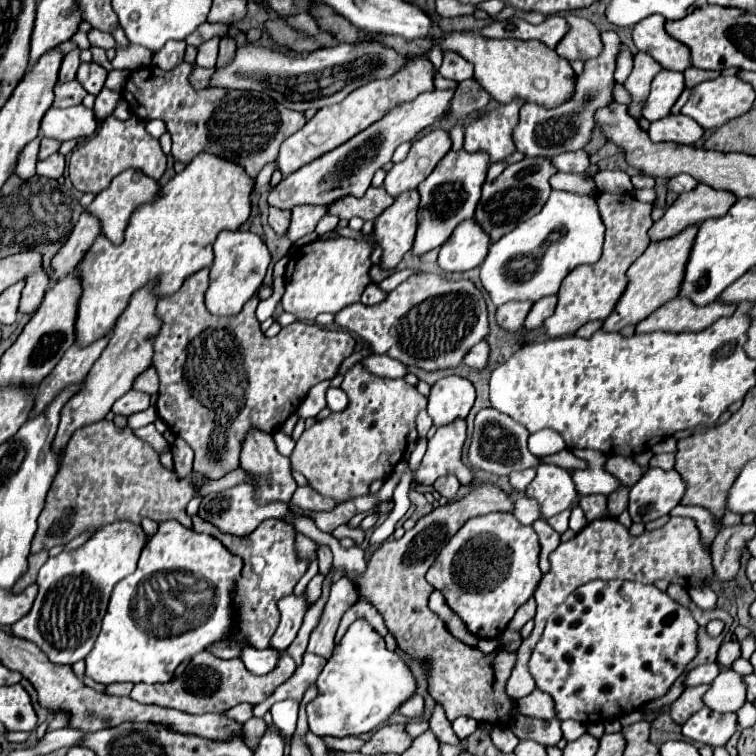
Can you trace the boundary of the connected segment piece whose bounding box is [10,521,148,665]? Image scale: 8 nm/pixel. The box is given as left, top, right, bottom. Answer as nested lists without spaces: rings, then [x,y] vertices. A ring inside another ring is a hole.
[[[114,521],[98,529],[78,549],[50,557],[38,571],[38,595],[32,609],[10,627],[10,633],[36,643],[52,663],[72,665],[84,659],[100,633],[100,621],[114,585],[136,569],[146,541],[148,537],[140,525]]]

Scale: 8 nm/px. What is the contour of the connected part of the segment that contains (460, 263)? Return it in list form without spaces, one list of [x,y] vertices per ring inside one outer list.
[[[472,217],[462,221],[452,237],[442,245],[438,265],[448,273],[462,273],[478,267],[490,247],[490,235],[480,229],[480,223]]]

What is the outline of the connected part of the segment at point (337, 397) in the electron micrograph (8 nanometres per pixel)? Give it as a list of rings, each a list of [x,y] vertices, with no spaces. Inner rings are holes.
[[[330,387],[326,393],[326,399],[328,399],[330,411],[344,411],[344,407],[348,407],[348,395],[342,389]]]

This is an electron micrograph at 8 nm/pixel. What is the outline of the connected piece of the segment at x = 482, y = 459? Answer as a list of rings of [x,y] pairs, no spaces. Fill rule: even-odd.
[[[492,407],[482,409],[476,415],[474,435],[472,435],[472,445],[470,445],[470,451],[468,451],[468,459],[476,467],[480,467],[488,473],[494,473],[494,475],[510,475],[514,471],[524,471],[528,467],[538,467],[540,457],[536,457],[528,451],[526,441],[528,441],[528,431],[524,427],[520,427],[520,423],[512,421],[508,415],[492,409]]]

